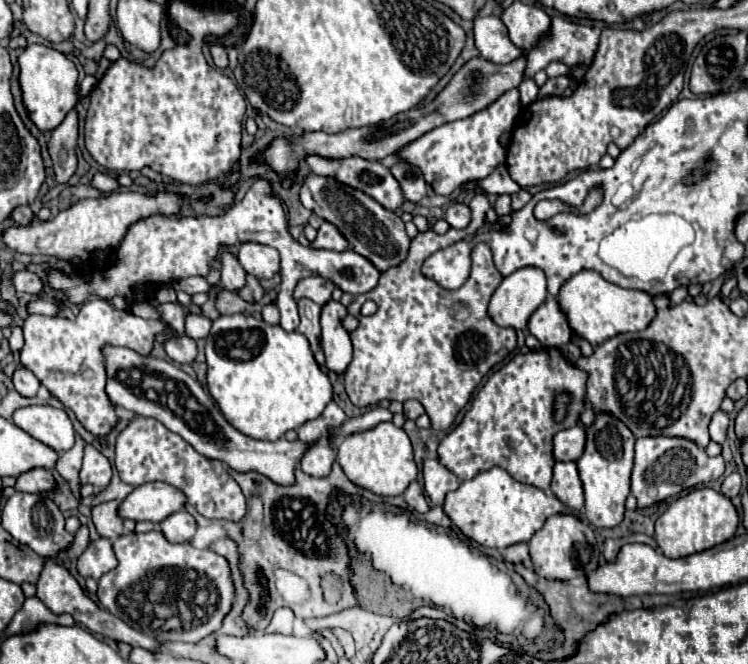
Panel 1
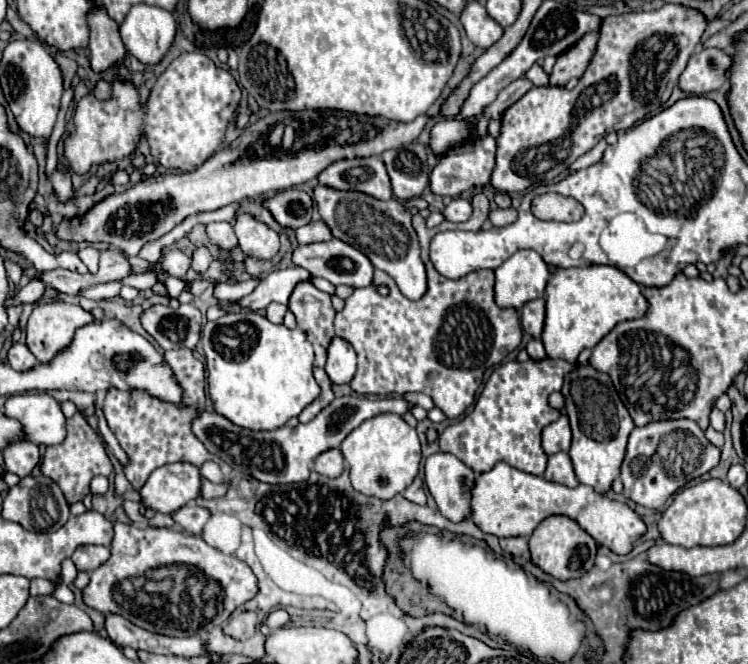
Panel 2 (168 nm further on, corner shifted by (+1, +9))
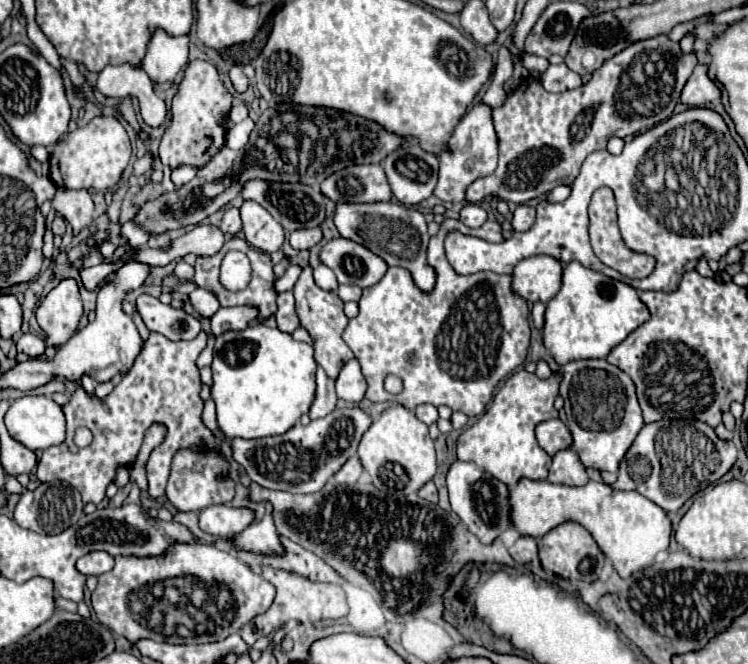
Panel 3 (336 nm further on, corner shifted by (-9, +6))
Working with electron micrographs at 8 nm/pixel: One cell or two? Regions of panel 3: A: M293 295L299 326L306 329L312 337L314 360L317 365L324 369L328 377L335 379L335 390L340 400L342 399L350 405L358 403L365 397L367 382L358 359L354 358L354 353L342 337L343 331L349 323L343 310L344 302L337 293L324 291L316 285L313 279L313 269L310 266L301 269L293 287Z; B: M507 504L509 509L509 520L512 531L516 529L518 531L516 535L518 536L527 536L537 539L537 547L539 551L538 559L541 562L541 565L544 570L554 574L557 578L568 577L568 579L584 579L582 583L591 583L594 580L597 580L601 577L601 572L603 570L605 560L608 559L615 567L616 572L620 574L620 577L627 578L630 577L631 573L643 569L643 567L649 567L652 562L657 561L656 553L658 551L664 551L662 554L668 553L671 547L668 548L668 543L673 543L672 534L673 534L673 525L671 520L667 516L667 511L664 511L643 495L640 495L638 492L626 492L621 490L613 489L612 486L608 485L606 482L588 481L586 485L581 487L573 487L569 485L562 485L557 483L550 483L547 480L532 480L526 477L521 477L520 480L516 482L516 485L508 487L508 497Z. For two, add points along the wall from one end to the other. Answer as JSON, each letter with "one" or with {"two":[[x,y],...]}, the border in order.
{"A":{"two":[[353,358],[350,358],[341,367],[336,375],[336,379]]},"B":{"two":[[537,540],[560,522],[573,520],[589,533],[606,558]]}}

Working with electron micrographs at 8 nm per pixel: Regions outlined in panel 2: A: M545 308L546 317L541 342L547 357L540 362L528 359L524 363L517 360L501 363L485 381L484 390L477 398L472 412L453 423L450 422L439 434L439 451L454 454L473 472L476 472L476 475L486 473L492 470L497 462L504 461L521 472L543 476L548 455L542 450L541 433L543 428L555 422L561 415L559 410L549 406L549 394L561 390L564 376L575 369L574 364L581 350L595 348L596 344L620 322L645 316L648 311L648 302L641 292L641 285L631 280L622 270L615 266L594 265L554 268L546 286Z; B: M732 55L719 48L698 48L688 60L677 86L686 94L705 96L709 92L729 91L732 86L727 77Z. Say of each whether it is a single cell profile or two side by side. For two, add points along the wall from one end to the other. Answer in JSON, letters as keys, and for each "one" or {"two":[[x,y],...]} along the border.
{"A":{"two":[[546,357],[564,359],[573,364]]},"B":"one"}

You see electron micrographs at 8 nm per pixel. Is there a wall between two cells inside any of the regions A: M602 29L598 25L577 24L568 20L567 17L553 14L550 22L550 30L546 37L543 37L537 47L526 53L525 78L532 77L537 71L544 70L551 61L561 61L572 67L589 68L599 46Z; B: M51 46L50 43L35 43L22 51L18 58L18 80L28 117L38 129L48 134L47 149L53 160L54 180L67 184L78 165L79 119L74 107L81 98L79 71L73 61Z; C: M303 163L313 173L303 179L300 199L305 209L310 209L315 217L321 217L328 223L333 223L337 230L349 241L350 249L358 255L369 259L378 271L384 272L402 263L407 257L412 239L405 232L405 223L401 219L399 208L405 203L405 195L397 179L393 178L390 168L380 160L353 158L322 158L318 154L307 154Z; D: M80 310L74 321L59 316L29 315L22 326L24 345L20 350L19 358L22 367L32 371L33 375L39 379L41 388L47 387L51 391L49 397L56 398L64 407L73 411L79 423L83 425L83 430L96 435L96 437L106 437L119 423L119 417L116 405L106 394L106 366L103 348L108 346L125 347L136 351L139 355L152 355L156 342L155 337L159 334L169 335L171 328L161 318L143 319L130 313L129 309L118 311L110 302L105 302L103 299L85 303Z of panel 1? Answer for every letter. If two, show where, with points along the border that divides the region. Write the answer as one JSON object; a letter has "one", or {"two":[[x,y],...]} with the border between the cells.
{"A":"one","B":{"two":[[73,107],[60,123],[47,133]]},"C":{"two":[[313,173],[334,177],[345,185],[354,186],[369,194],[382,206],[398,211]]},"D":"one"}

